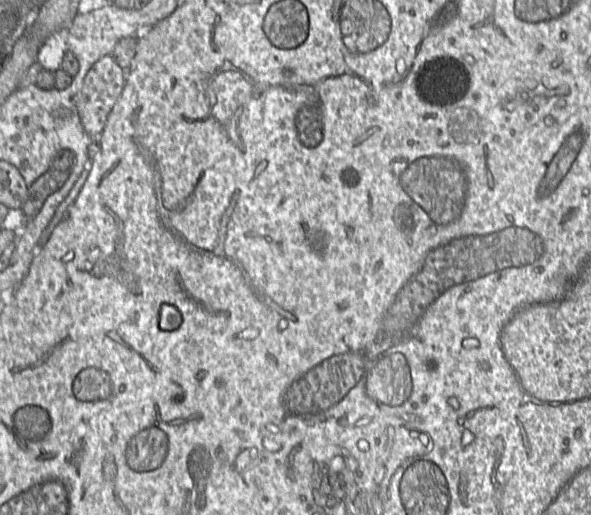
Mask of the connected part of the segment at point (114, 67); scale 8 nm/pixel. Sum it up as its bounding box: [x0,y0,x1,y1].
[75,55,126,139]

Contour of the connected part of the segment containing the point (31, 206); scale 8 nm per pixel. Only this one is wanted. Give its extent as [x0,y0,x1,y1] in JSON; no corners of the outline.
[20,169,71,221]

